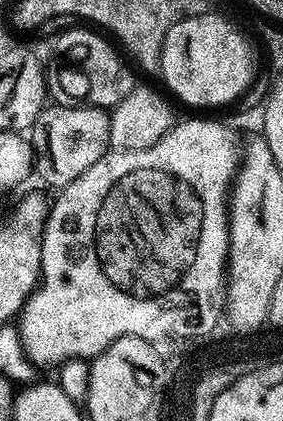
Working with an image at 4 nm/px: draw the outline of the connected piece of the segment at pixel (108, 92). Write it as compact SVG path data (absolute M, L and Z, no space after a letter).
M91 28L83 29L87 30L67 30L59 39L54 39L54 57L49 63L49 70L51 69L55 74L75 74L80 70L91 81L90 105L113 108L125 96L129 96L131 90L135 89L137 79L131 75L132 67L126 61L123 63L119 59L120 51L118 49L115 51L106 42L108 39L102 33Z

